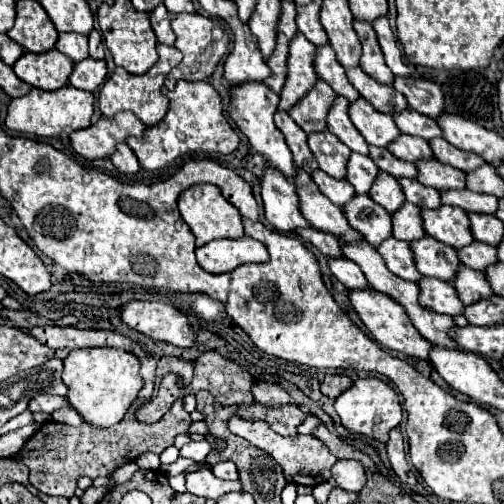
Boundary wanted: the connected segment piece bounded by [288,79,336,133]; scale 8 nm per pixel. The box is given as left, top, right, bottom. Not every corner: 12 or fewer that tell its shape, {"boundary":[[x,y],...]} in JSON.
{"boundary":[[318,79],[288,113],[306,133],[326,131],[336,93]]}

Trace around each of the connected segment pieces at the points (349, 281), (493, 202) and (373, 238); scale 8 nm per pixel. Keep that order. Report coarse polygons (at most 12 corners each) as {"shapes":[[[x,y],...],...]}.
{"shapes":[[[328,257],[332,275],[346,287],[366,287],[366,277],[346,257]],[[468,189],[440,193],[444,205],[468,213],[494,213],[494,195]],[[368,195],[342,213],[374,247],[392,235],[390,213]]]}

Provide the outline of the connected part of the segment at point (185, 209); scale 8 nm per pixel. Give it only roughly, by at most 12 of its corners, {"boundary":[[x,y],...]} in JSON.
{"boundary":[[212,184],[184,189],[180,217],[208,241],[244,237],[242,217]]}

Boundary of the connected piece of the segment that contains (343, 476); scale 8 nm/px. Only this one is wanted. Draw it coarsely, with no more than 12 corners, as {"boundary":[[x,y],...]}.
{"boundary":[[340,459],[332,465],[338,487],[358,493],[366,485],[360,461]]}

